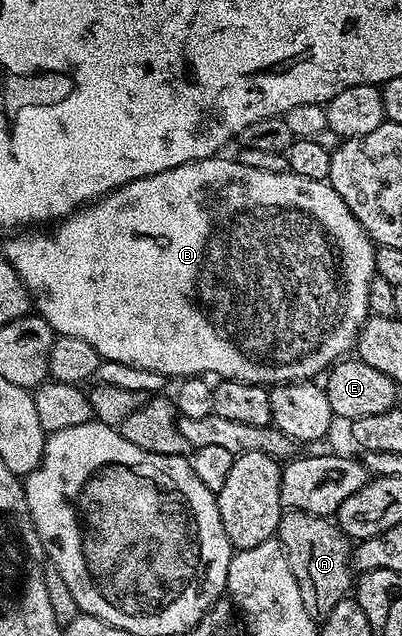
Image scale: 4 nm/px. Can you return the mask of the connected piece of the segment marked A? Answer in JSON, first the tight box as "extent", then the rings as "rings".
{"extent":[276,510,352,620],"rings":[[[286,510],[283,513],[280,524],[278,525],[278,533],[276,535],[278,543],[284,548],[284,556],[288,560],[288,568],[292,568],[292,576],[296,576],[296,584],[300,584],[300,600],[304,600],[304,609],[308,611],[308,616],[312,616],[315,620],[321,620],[328,616],[328,612],[332,612],[332,608],[336,608],[336,604],[340,604],[340,600],[347,597],[349,588],[352,586],[352,542],[347,538],[346,533],[338,527],[337,521],[331,520],[329,517],[321,514],[309,514],[308,512],[300,512],[299,510]]]}

